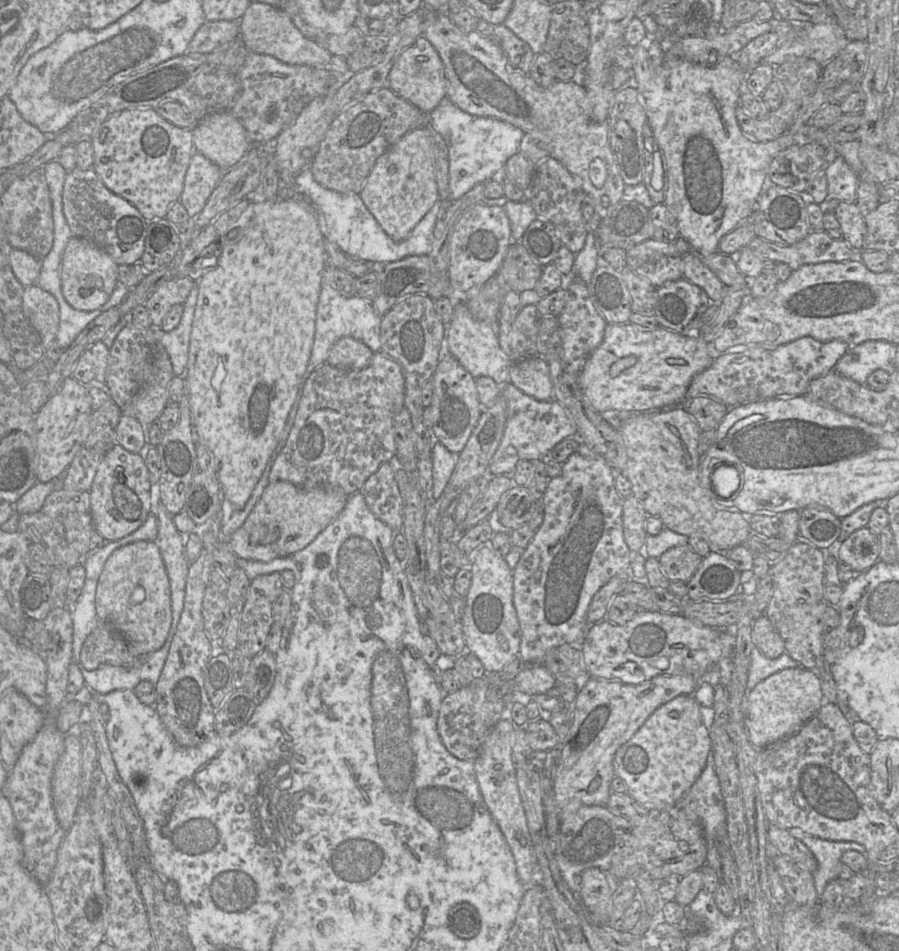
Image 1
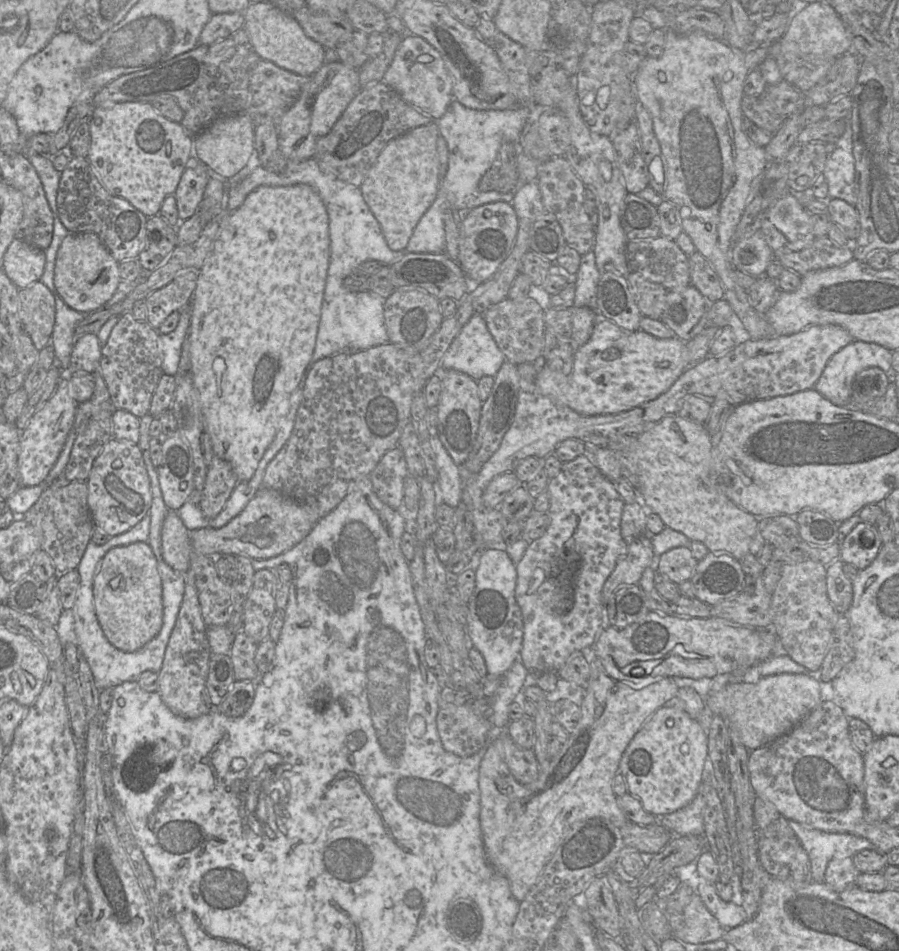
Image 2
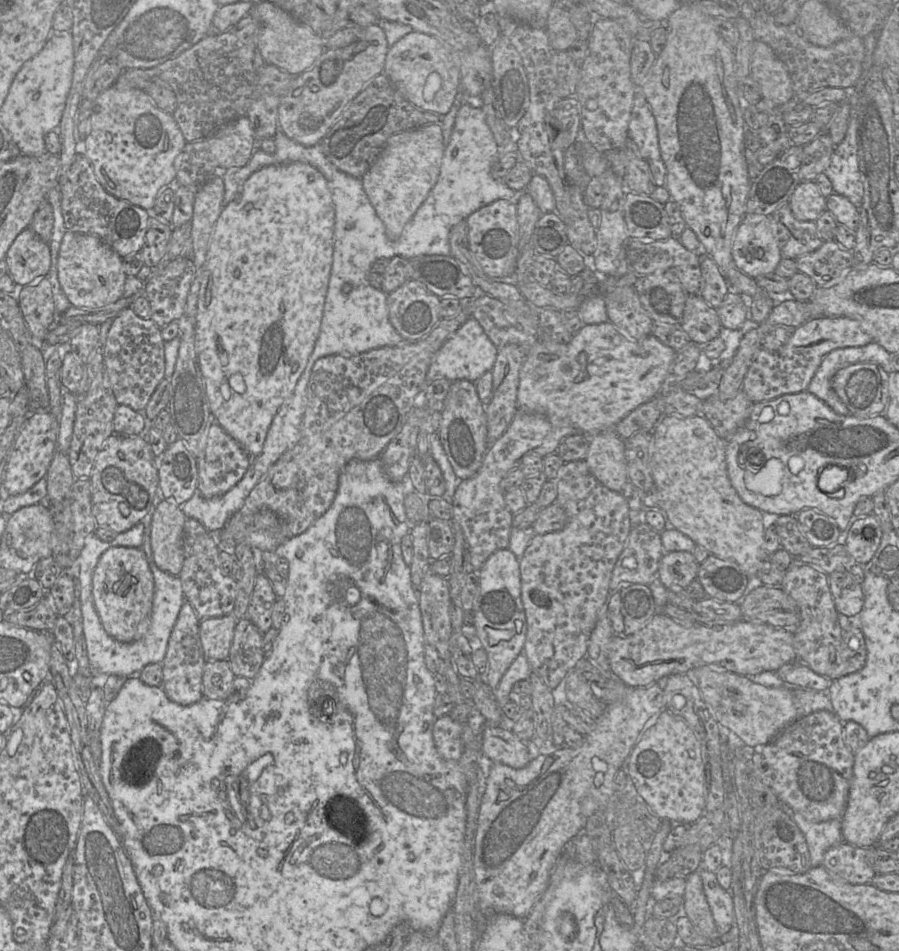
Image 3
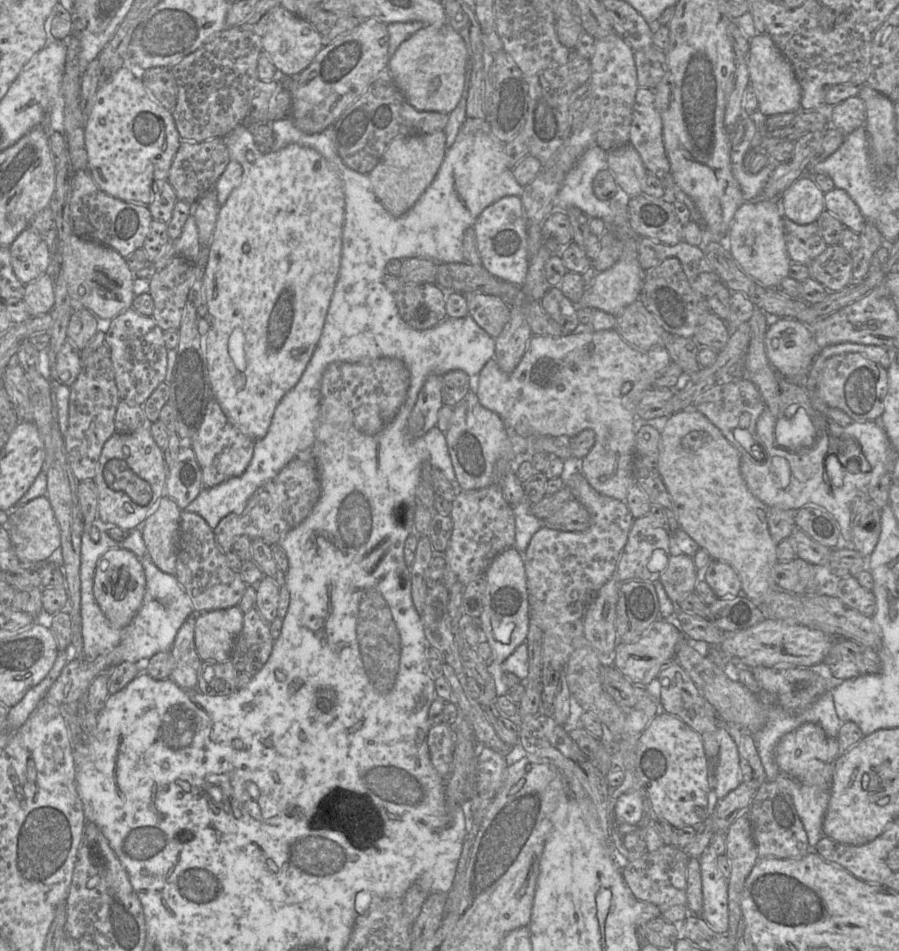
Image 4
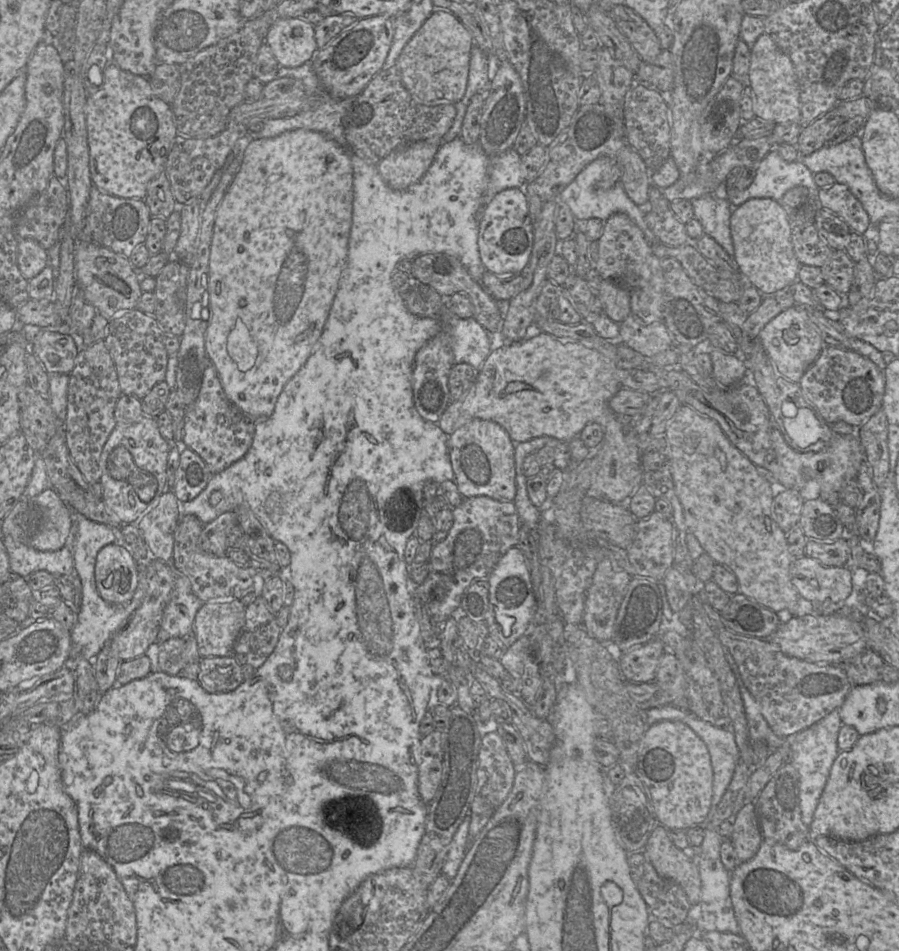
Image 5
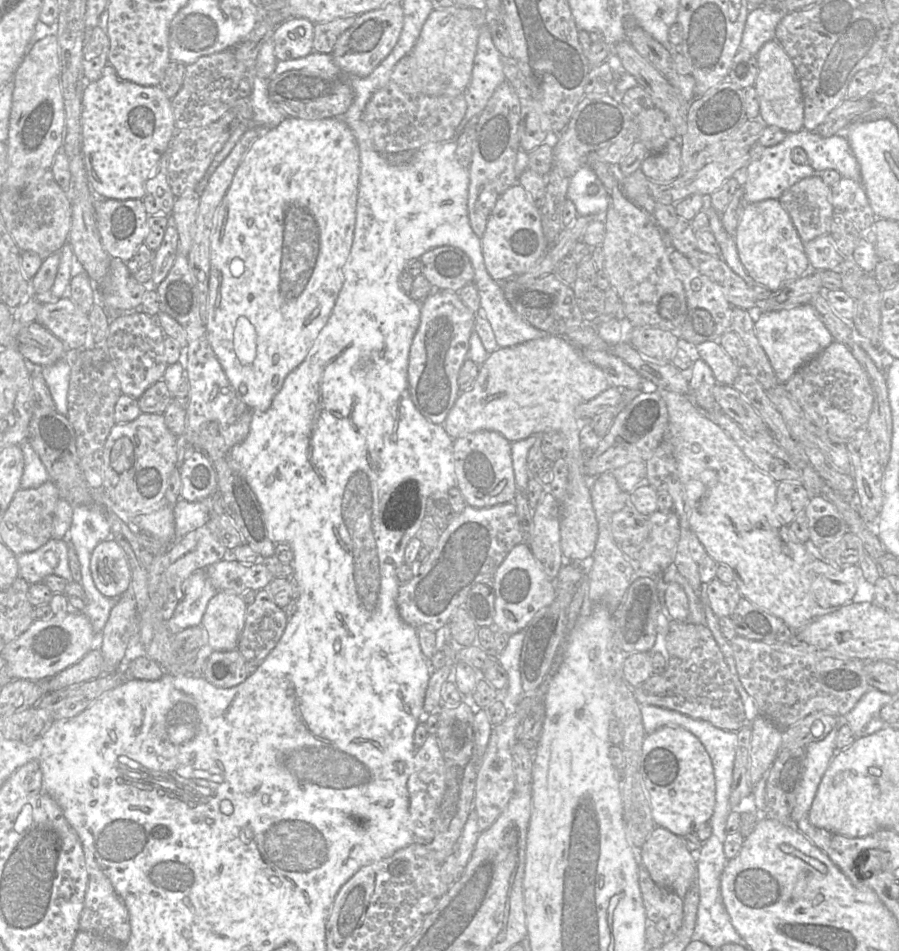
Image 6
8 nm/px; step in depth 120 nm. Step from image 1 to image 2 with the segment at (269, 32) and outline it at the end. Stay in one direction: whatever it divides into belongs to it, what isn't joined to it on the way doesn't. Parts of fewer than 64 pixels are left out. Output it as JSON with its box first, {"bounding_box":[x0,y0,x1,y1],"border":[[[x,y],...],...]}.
{"bounding_box":[244,2,326,76],"border":[[[269,2],[250,3],[244,11],[244,29],[253,50],[266,60],[290,72],[312,76],[325,63],[326,49],[306,36],[300,24],[289,14]]]}

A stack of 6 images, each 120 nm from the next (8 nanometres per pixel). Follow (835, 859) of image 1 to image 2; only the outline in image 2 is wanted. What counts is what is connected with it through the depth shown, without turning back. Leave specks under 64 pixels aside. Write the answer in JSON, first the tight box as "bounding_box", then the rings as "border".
{"bounding_box":[788,820,876,882],"border":[[[788,820],[788,824],[808,854],[813,882],[824,882],[827,865],[832,859],[844,859],[862,850],[876,849],[868,839],[853,834],[825,832],[796,820]]]}

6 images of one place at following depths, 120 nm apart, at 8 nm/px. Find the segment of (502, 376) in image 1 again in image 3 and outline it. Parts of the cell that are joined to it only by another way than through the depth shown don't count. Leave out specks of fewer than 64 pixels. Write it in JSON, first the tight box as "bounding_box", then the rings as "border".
{"bounding_box":[426,317,497,383],"border":[[[470,317],[438,350],[427,371],[426,383],[440,378],[446,378],[452,382],[462,379],[476,382],[485,372],[492,371],[497,353],[497,347],[480,323],[474,317]]]}

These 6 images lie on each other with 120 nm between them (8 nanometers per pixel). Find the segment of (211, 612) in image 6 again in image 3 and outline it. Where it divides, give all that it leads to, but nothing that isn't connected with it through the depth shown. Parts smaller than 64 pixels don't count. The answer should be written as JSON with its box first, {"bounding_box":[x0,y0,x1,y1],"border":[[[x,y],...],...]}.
{"bounding_box":[200,614,237,661],"border":[[[233,614],[200,621],[200,640],[206,661],[228,659],[237,622]]]}

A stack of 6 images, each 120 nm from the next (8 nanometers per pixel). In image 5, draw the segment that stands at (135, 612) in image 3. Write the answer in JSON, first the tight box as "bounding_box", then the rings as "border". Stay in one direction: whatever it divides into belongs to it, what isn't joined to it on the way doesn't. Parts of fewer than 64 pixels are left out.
{"bounding_box":[95,544,138,605],"border":[[[108,544],[97,554],[95,582],[103,600],[112,605],[126,604],[138,586],[138,563],[124,546]]]}

